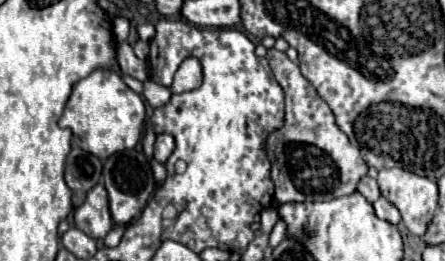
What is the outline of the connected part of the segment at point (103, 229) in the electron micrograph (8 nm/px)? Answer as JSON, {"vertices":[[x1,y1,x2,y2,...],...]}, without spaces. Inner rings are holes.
{"vertices":[[96,184,74,210,74,222,90,238,104,238,110,232,112,216,108,210,108,194,102,184]]}

